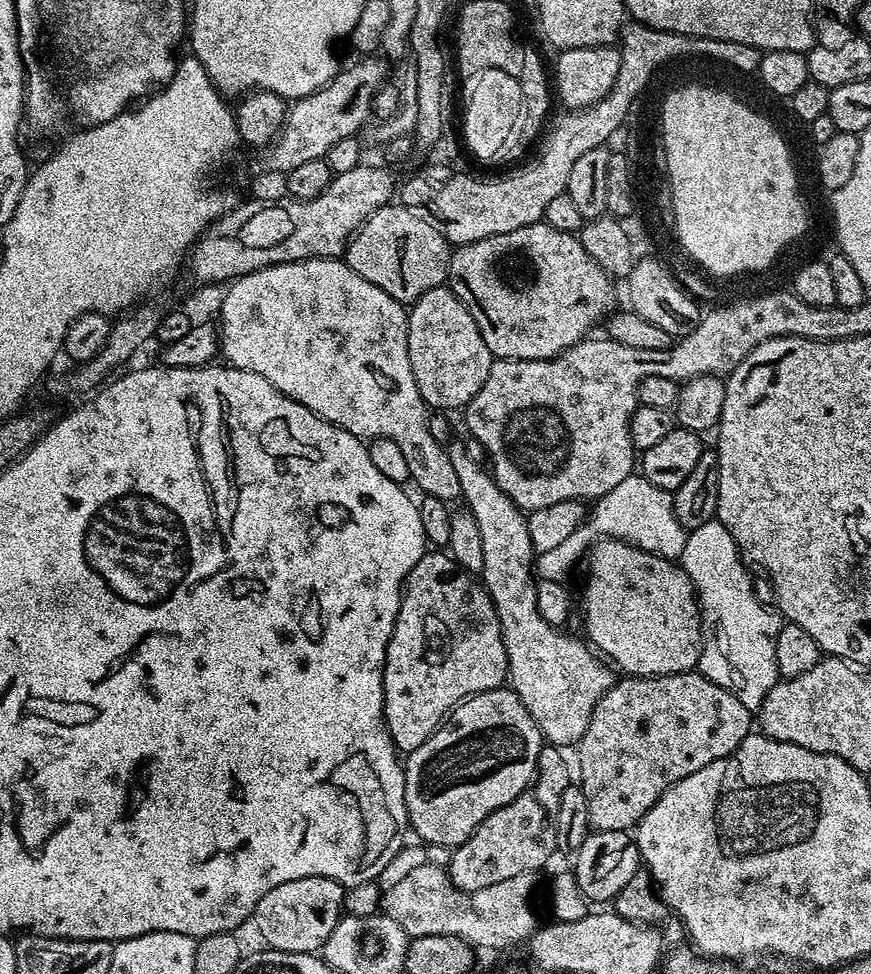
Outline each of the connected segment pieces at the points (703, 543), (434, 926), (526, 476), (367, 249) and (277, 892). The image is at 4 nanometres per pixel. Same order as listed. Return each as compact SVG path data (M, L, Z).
M713 518L710 522L688 532L686 546L678 563L690 578L692 589L696 591L696 602L700 606L702 643L698 671L706 678L710 678L710 682L730 690L730 694L734 694L734 698L738 698L742 706L746 706L749 710L759 709L766 694L770 694L772 687L781 679L778 662L774 658L774 642L778 638L778 630L782 623L779 611L771 607L768 609L756 597L756 588L748 577L749 569L736 548L734 538L730 530L726 530L726 526L722 526L722 522L718 519Z
M416 864L405 876L400 876L389 888L383 889L380 897L380 907L383 915L394 918L398 926L408 937L438 934L439 936L453 936L462 938L473 949L480 948L508 948L511 944L527 941L536 931L538 921L536 912L532 909L532 880L529 874L518 874L518 878L506 878L506 882L497 882L495 886L486 886L486 890L463 892L454 886L443 867L436 864Z
M772 292L769 296L752 296L749 300L724 304L713 312L705 311L696 329L679 337L673 347L666 350L636 349L607 338L585 338L549 360L493 359L490 374L486 374L486 382L482 382L482 390L478 390L468 407L463 409L462 416L468 423L467 435L482 442L492 477L525 513L567 500L595 502L610 494L610 490L627 476L633 475L637 467L638 449L632 445L630 422L638 407L640 386L645 380L657 376L685 382L696 376L719 377L730 373L746 354L750 354L754 343L752 328L760 328L756 332L757 341L769 340L773 330L779 329L776 327L791 316L791 310L784 308L783 294Z
M399 202L383 204L353 235L348 244L346 263L366 282L374 282L390 298L414 302L426 290L441 287L448 279L448 263L453 249L448 239L427 216Z
M307 876L274 886L256 903L254 913L256 928L268 943L265 945L277 952L319 953L344 912L345 891L344 885L325 876Z

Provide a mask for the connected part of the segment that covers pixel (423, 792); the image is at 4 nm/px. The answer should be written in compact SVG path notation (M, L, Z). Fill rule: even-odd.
M501 686L489 692L479 692L477 696L469 696L468 699L460 701L448 713L444 723L436 729L436 733L430 738L426 738L426 742L422 742L422 746L418 746L418 750L407 753L406 763L403 765L404 801L406 802L411 831L413 833L416 831L428 844L437 844L438 847L445 848L445 850L457 848L462 842L466 842L466 838L470 838L470 834L474 834L474 830L479 824L490 814L494 814L494 810L498 810L502 806L514 802L514 798L518 798L518 794L522 794L527 790L528 785L532 783L536 774L536 763L538 762L538 754L541 747L542 737L538 726L534 722L534 718L530 718L526 706L522 706L518 694L513 692L511 687Z

